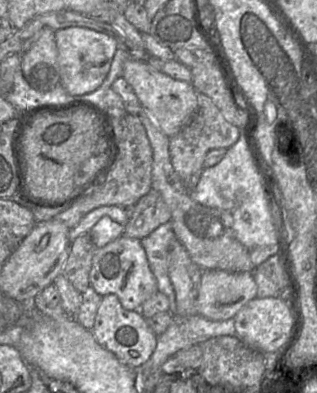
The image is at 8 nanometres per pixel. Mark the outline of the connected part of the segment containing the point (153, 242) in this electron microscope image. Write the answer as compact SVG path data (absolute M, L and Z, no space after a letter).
M170 222L157 227L148 236L140 239L145 250L149 267L157 280L158 291L165 295L170 303L172 315L176 310L175 291L168 274L168 246L175 236Z

